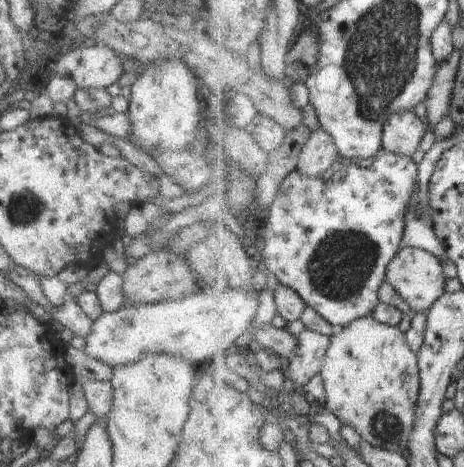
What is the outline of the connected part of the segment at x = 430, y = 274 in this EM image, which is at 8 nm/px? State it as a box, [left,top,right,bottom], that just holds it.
[387,247,446,312]

